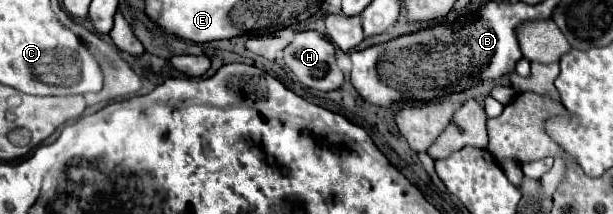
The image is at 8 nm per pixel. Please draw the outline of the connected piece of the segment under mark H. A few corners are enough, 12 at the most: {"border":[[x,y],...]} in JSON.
{"border":[[317,31],[297,33],[283,61],[311,89],[343,83],[335,45]]}

